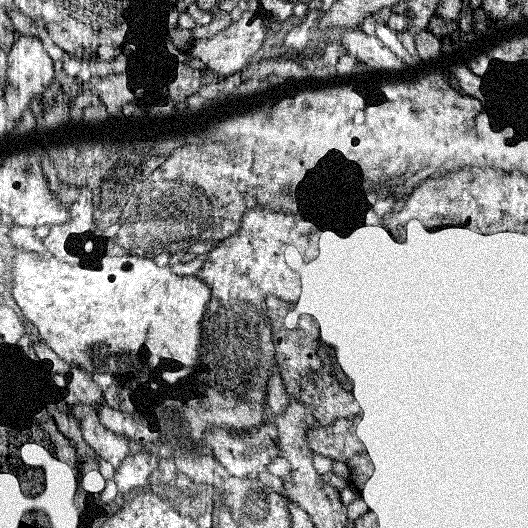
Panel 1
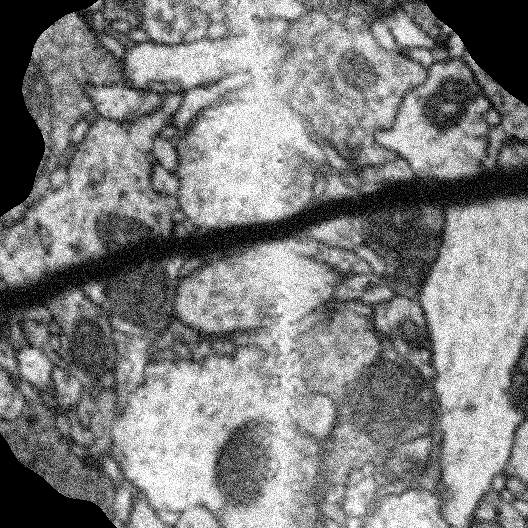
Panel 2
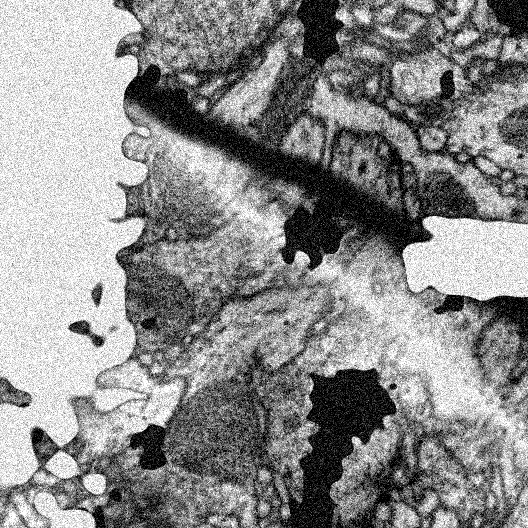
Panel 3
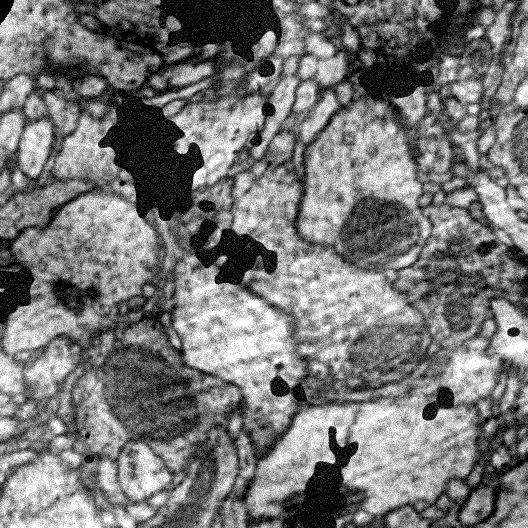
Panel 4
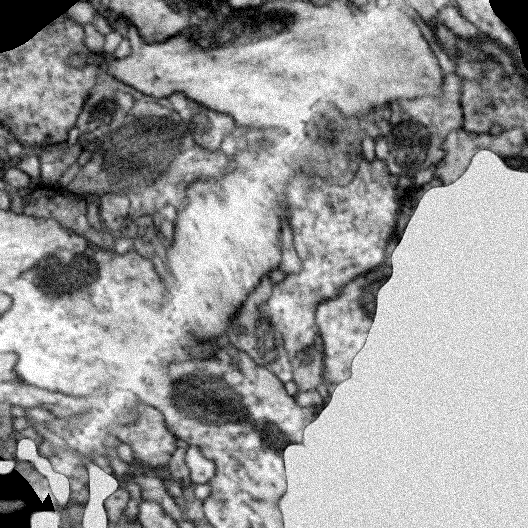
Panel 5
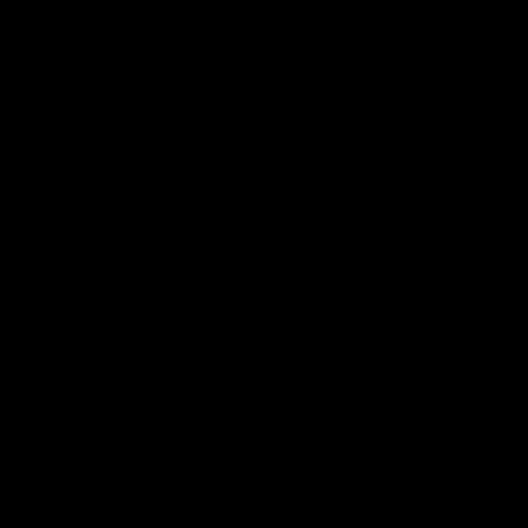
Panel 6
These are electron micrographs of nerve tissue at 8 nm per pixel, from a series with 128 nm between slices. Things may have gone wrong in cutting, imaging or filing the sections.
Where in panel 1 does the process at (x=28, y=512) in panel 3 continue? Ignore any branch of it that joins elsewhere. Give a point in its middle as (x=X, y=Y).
(x=104, y=444)

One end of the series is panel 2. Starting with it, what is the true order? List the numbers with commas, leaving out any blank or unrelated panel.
2, 5, 4, 1, 3

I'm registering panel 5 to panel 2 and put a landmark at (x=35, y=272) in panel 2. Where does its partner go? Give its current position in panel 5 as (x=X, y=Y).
(x=238, y=522)

